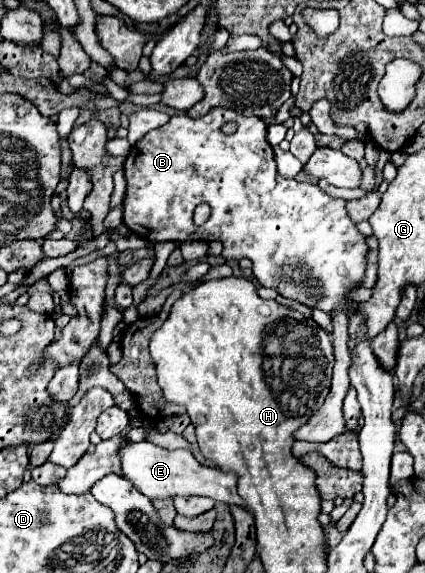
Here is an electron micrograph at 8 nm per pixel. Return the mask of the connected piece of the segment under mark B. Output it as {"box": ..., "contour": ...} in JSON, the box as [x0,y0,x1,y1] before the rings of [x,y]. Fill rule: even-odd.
{"box":[123,107,367,313],"contour":[[[215,107],[201,119],[175,115],[163,127],[149,131],[131,147],[125,159],[125,179],[127,193],[123,199],[123,221],[135,235],[151,243],[219,239],[223,241],[225,259],[251,259],[257,281],[265,287],[275,287],[283,297],[331,313],[349,301],[347,291],[353,289],[365,273],[367,243],[349,219],[345,199],[333,199],[313,183],[281,179],[277,175],[273,149],[267,143],[267,125],[259,117],[245,117],[225,107]],[[229,121],[237,123],[233,135],[221,131]],[[203,201],[211,205],[211,217],[197,227],[191,211]]]}

